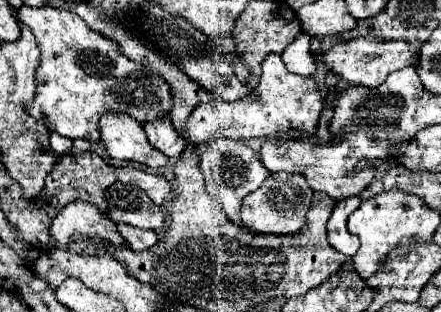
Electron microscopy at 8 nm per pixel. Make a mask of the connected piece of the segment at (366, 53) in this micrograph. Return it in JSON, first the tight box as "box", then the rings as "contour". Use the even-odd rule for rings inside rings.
{"box":[319,37,417,87],"contour":[[[359,37],[349,41],[339,41],[331,47],[331,51],[321,53],[319,61],[323,63],[327,73],[333,73],[337,77],[343,77],[351,85],[365,85],[365,87],[377,87],[381,85],[391,71],[403,69],[407,65],[417,63],[417,49],[413,49],[403,39],[379,39],[379,37]]]}

